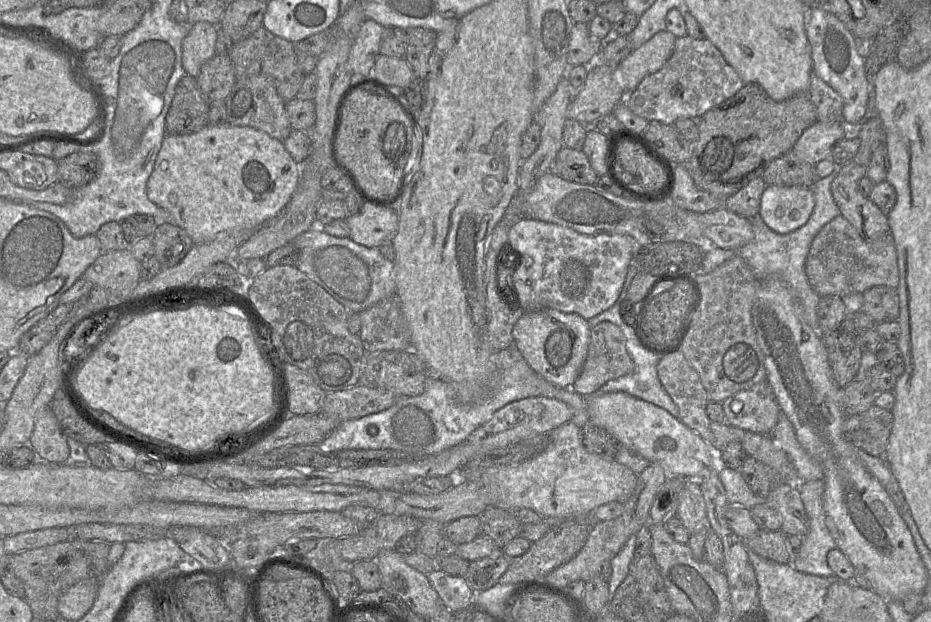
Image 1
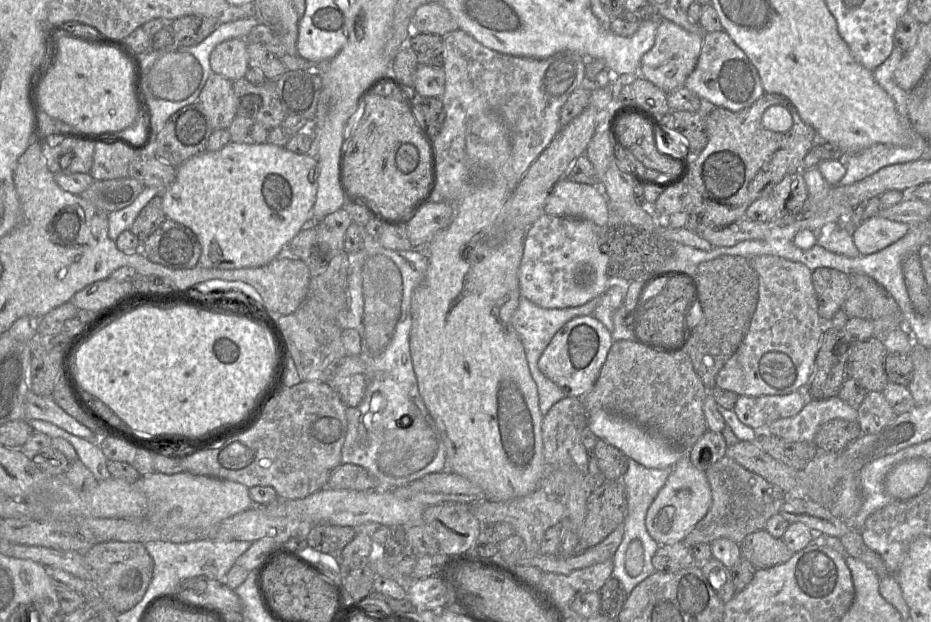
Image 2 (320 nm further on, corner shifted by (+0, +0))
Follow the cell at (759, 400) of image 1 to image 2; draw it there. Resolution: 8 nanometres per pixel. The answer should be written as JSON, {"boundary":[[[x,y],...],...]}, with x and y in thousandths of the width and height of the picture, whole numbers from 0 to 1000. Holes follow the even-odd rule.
{"boundary":[[[865,629],[842,635],[793,637],[786,659],[799,683],[821,693],[829,678],[857,666],[867,643]]]}

